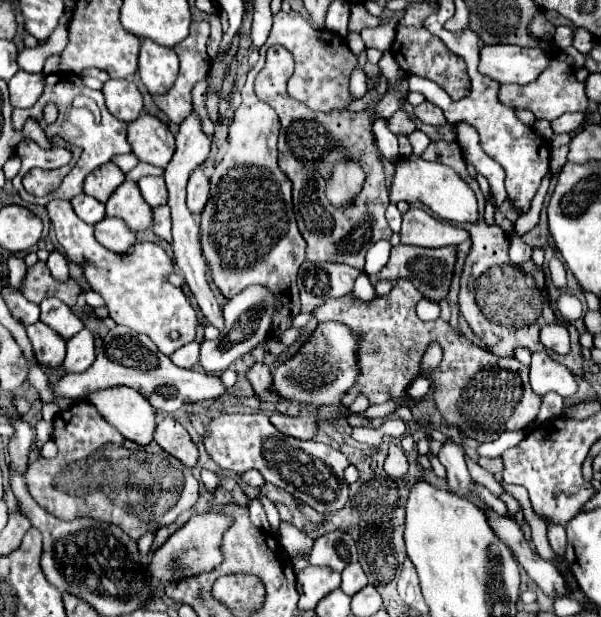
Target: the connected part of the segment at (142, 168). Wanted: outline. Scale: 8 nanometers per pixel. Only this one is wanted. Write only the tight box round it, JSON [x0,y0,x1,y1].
[126,162,164,182]

